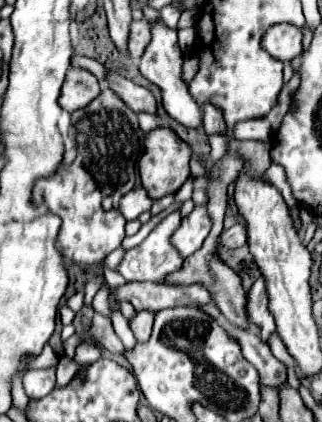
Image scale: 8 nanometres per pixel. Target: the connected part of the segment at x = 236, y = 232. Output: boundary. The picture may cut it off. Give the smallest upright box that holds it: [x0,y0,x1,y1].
[218,225,246,249]

